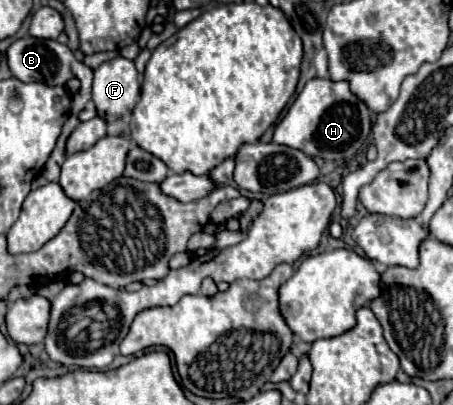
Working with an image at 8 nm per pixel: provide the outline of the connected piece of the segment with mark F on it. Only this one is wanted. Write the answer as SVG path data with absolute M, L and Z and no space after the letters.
M116 57L112 61L102 63L94 71L92 101L98 109L98 115L104 121L108 121L109 135L119 135L122 131L126 135L130 133L129 128L125 130L126 128L121 126L121 121L119 124L116 119L130 115L138 97L140 97L140 85L134 61Z

